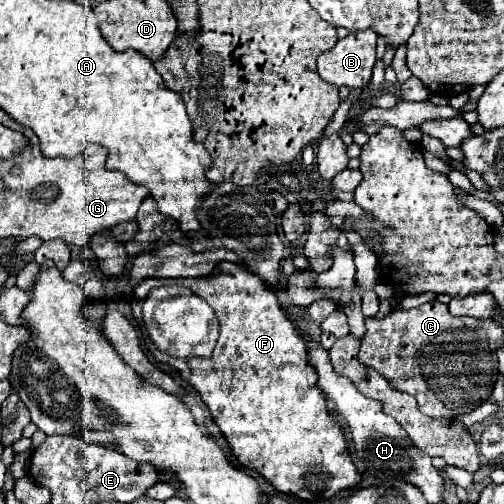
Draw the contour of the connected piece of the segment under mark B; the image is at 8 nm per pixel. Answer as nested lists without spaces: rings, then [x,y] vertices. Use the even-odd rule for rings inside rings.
[[[372,29],[350,33],[330,51],[320,53],[318,73],[334,85],[364,87],[376,63],[376,33]]]

